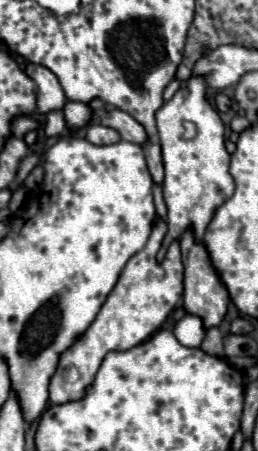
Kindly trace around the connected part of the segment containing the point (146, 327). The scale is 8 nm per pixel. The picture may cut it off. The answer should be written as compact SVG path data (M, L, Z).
M156 220L146 248L142 248L136 256L128 260L116 286L108 294L102 310L98 312L88 332L72 348L68 348L62 354L58 362L58 370L50 380L50 404L52 406L62 406L68 402L82 400L86 396L86 390L94 382L94 376L102 364L102 358L108 352L124 352L148 340L156 330L160 330L160 326L166 322L166 318L178 304L182 296L182 278L184 278L180 246L178 242L172 244L166 252L164 262L158 264L156 252L160 250L164 236L166 236L166 224Z

